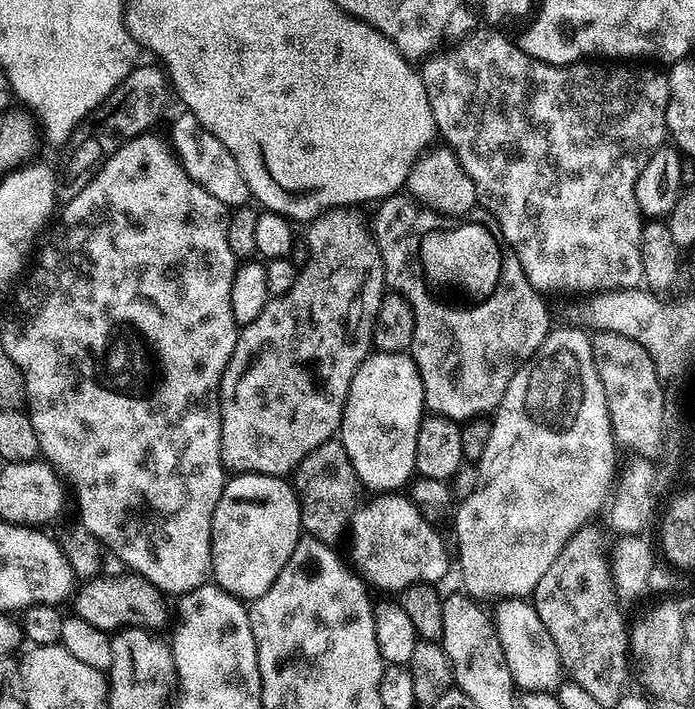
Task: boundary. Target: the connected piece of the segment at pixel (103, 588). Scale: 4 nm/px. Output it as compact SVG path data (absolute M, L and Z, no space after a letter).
M101 574L83 581L76 592L75 615L86 618L92 626L109 634L121 628L160 630L168 624L168 604L165 593L159 592L149 580L135 574Z

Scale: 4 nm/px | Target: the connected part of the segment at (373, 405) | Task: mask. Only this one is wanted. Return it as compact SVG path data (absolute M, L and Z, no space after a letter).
M376 350L360 363L350 382L338 444L350 458L365 489L373 488L371 491L376 494L392 494L413 479L418 430L425 415L422 378L407 351Z

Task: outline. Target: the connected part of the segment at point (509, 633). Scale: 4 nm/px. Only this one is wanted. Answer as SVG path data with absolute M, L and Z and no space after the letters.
M504 598L494 611L494 623L498 642L502 642L502 654L506 654L506 666L510 666L510 678L517 689L524 692L552 692L562 683L562 669L558 658L558 646L550 638L550 630L542 626L536 607L524 598Z

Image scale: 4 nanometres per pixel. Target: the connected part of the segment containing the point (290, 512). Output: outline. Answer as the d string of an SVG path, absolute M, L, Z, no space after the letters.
M257 472L233 475L225 483L218 506L214 506L211 579L239 600L256 600L274 586L274 578L290 562L301 535L300 499L285 477Z

